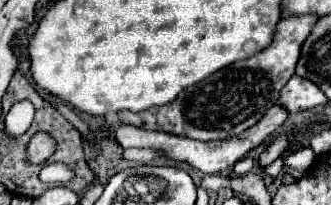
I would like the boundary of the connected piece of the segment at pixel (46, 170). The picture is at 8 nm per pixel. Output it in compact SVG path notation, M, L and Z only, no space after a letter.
M49 163L41 169L39 179L47 185L67 185L71 179L75 179L75 171L65 163Z

